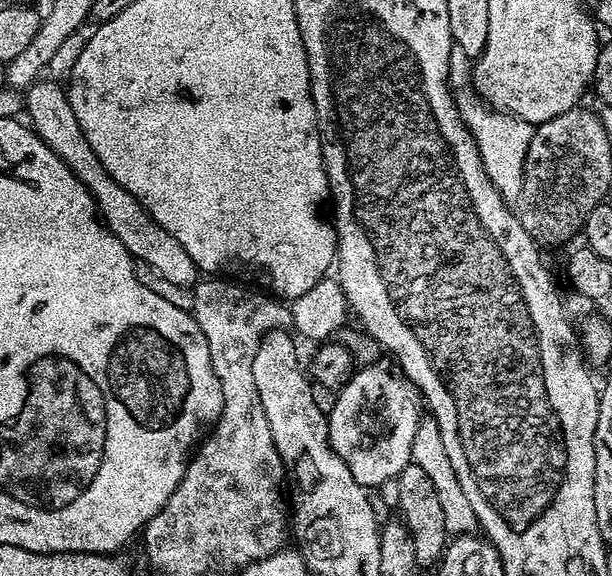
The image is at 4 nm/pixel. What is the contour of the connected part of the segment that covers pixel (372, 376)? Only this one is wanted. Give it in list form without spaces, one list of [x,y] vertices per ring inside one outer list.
[[[380,362],[365,363],[353,370],[348,384],[336,392],[334,409],[327,416],[328,440],[334,453],[346,463],[346,469],[354,473],[354,481],[365,489],[379,489],[383,483],[400,475],[404,466],[412,461],[414,433],[418,433],[422,418],[422,399],[416,388],[394,369],[391,362]]]

